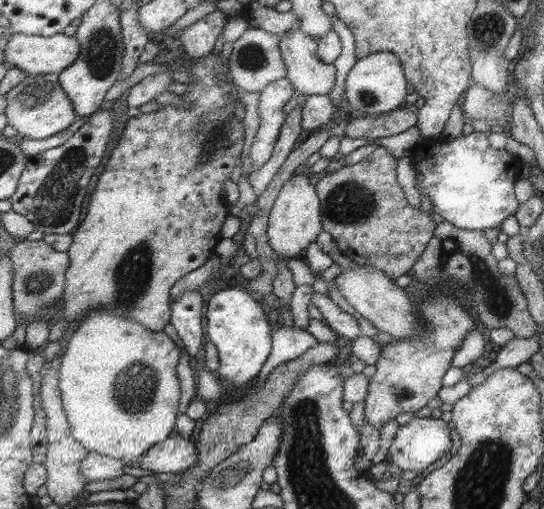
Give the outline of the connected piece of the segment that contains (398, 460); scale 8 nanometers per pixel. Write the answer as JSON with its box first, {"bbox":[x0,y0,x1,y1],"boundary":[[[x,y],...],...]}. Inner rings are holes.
{"bbox":[389,416,453,473],"boundary":[[[418,416],[400,426],[392,442],[389,463],[393,471],[417,470],[425,473],[438,465],[438,459],[448,457],[448,451],[453,449],[453,439],[450,439],[450,429],[441,418],[420,419]]]}

